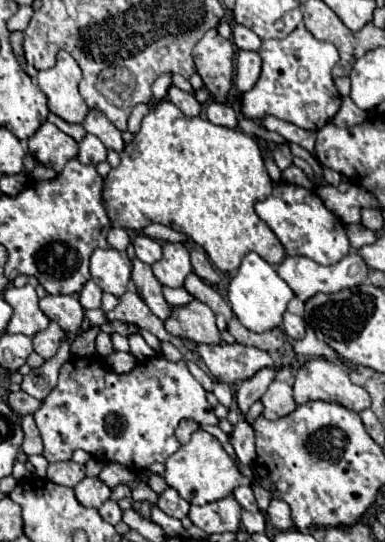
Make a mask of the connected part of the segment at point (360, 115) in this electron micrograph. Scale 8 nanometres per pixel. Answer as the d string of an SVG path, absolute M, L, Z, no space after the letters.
M344 98L342 100L342 108L338 110L338 114L332 118L332 124L340 126L340 128L346 128L346 126L358 126L366 120L366 112L360 110L352 98Z

